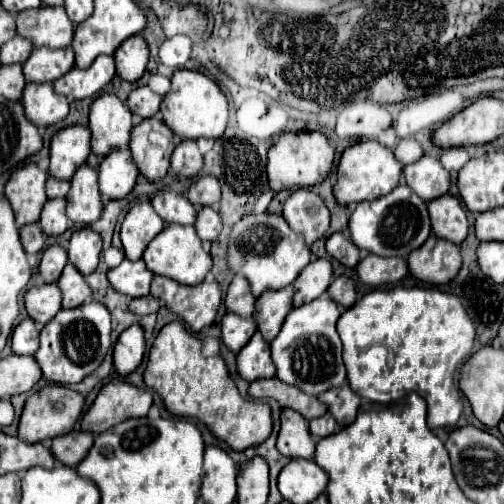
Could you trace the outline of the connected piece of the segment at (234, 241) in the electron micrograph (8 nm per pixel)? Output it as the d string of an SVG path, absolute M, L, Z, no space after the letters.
M248 214L232 226L226 262L234 274L244 274L252 294L260 296L264 290L280 290L290 286L310 262L310 248L280 214Z

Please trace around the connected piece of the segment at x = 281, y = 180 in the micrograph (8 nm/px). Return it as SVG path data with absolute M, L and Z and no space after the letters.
M286 132L276 138L276 142L268 150L268 182L274 192L294 190L294 188L308 188L314 184L324 182L332 168L334 148L320 132Z

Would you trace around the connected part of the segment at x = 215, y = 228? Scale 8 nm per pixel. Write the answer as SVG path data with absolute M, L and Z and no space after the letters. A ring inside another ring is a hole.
M204 206L204 208L198 208L198 218L196 218L196 224L194 224L198 236L202 240L216 240L220 230L222 230L222 218L220 214L210 208L210 206Z

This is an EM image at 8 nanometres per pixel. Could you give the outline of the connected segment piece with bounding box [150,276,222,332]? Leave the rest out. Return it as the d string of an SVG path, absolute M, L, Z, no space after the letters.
M156 276L152 280L150 294L166 302L166 308L178 308L176 312L192 332L200 332L216 318L222 294L216 280L208 278L198 286L184 286L172 278Z

